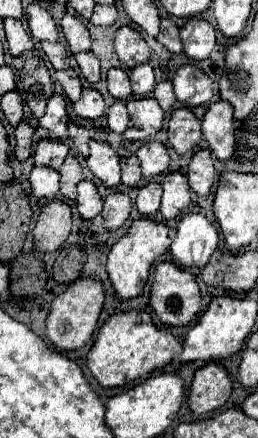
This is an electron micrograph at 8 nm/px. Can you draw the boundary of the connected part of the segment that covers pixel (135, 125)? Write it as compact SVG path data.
M134 98L126 102L130 124L124 132L126 140L152 140L164 124L164 110L156 102L156 98Z

